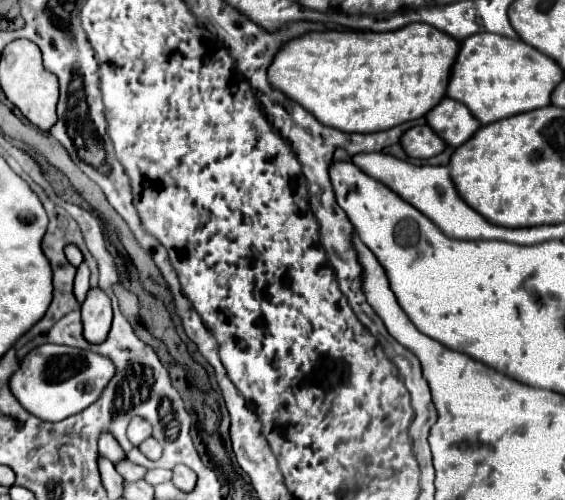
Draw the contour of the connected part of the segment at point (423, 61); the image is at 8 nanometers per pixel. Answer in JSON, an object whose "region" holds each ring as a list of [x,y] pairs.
{"region":[[[411,23],[389,33],[309,31],[291,39],[277,51],[277,59],[269,65],[269,83],[271,87],[277,87],[277,91],[285,91],[289,99],[297,99],[307,111],[313,111],[319,123],[325,123],[327,127],[337,127],[345,133],[373,133],[419,119],[435,107],[445,95],[449,69],[457,51],[459,41],[425,23]]]}

